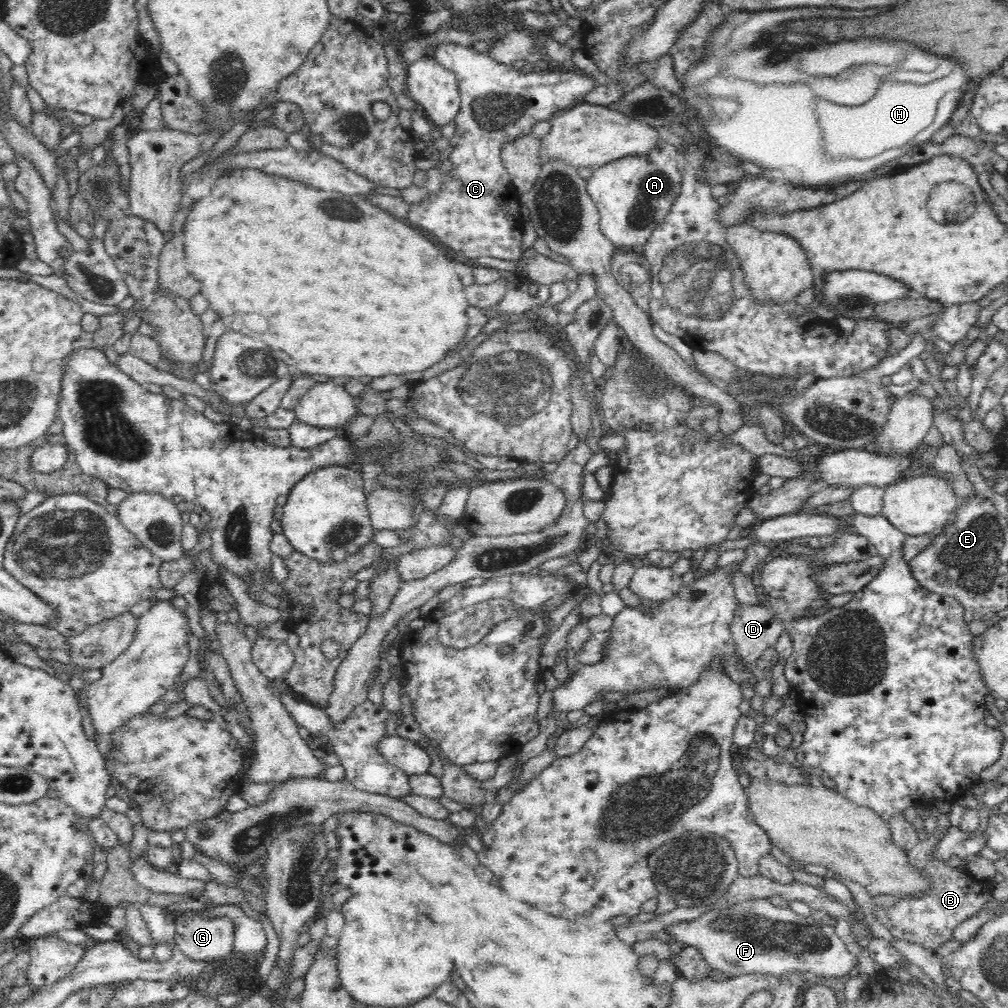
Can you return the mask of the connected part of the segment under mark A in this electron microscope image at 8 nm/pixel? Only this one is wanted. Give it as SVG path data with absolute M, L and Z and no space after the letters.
M663 142L646 155L631 155L594 168L586 189L599 211L600 231L614 246L641 249L655 228L662 226L681 192L682 172L678 168L678 150Z

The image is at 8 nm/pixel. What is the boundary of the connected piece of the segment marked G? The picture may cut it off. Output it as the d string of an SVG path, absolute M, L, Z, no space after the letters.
M189 910L175 919L175 929L176 944L192 960L217 960L233 954L236 927L230 917L198 915Z

